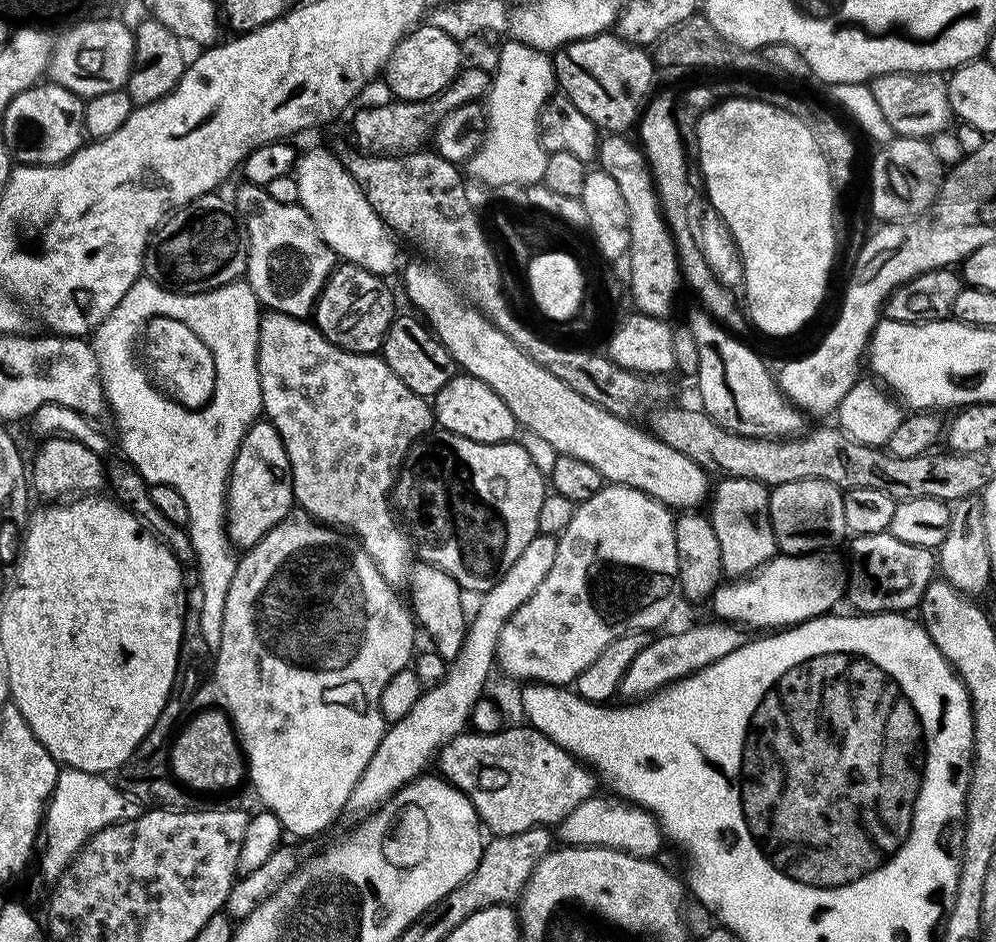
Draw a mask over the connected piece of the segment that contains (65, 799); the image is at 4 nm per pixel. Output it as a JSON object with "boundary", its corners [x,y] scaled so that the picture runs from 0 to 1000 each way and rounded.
{"boundary":[[[64,815],[56,828],[56,838],[48,850],[43,882],[52,886],[52,900],[65,904],[71,911],[83,900],[95,883],[118,870],[134,870],[139,865],[136,852],[132,854],[114,833],[109,825],[95,820],[83,820],[77,815]]]}

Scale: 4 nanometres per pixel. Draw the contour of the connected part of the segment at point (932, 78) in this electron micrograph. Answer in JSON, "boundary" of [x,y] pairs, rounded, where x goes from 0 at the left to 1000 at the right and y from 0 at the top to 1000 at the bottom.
{"boundary":[[[895,76],[878,81],[873,86],[878,108],[886,116],[900,144],[935,146],[953,139],[957,131],[956,113],[952,103],[952,87],[942,76]]]}

